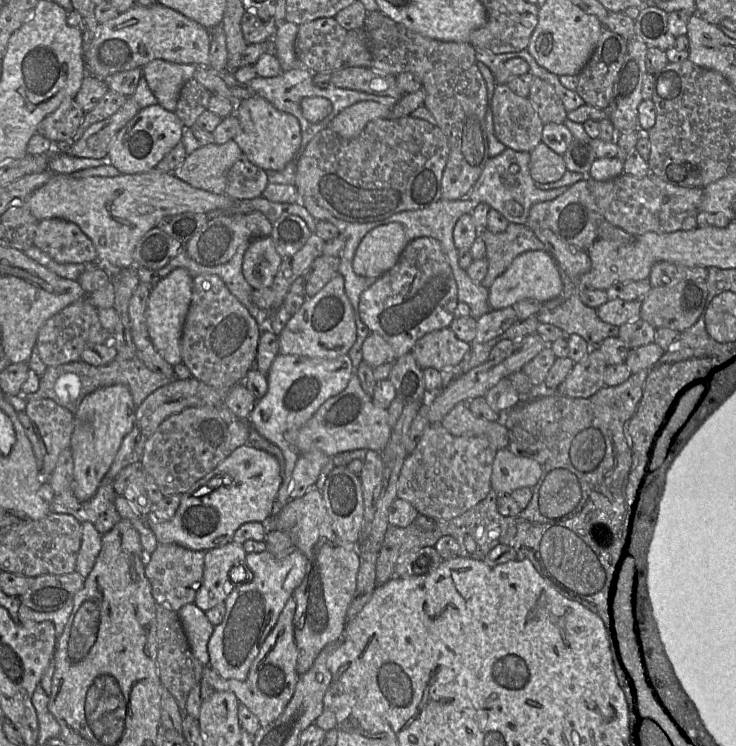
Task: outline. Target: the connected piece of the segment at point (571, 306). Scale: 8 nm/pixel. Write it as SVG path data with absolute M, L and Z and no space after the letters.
M577 292L561 305L541 310L536 315L540 323L554 325L566 335L580 335L591 348L597 347L606 338L619 335L619 327L602 321L596 309L586 306Z

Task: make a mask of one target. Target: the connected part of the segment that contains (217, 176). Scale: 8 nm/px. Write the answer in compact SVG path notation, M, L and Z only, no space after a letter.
M234 139L224 144L208 144L187 155L173 174L195 188L223 194L228 171L241 154Z

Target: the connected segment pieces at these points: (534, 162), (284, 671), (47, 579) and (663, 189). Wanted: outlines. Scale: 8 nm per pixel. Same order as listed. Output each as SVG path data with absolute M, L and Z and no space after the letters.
M543 142L530 152L529 168L533 180L543 184L558 181L567 171L563 156Z
M289 597L277 623L263 642L254 659L245 680L226 679L210 665L204 666L202 680L211 684L216 691L231 691L239 702L249 708L258 717L262 727L270 725L284 711L293 696L299 674L296 671L298 648L294 639L293 618L296 611L296 599Z
M77 572L31 578L27 590L19 596L21 604L38 612L52 612L73 603L75 594L82 589L85 578Z
M651 172L645 177L623 173L606 181L589 177L588 183L604 218L635 237L647 232L671 233L681 230L684 219L697 214L703 197L703 187L676 186Z

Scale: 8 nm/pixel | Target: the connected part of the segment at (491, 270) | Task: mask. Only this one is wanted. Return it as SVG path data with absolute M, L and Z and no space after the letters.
M510 223L504 232L492 233L486 229L480 235L486 245L488 261L488 271L481 283L487 289L520 254L531 250L547 251L526 224Z

